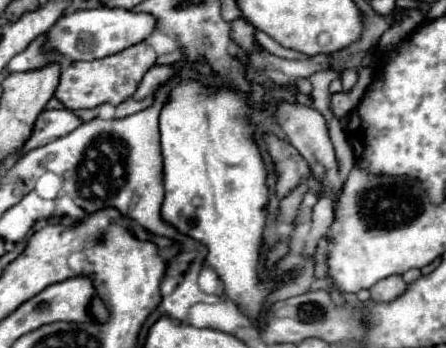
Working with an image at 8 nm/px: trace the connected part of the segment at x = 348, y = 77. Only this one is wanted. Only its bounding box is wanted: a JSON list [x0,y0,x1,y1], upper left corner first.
[341,68,357,92]

